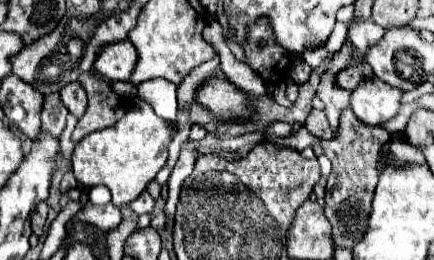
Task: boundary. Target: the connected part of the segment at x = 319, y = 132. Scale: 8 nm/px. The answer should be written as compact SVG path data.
M312 108L310 114L308 114L308 118L306 118L306 124L304 126L308 128L310 134L318 136L320 140L332 140L334 138L334 132L332 132L332 128L330 128L330 124L326 120L326 114L322 110Z

